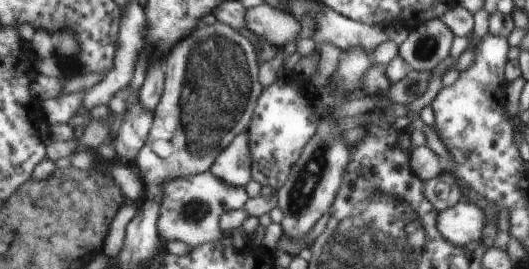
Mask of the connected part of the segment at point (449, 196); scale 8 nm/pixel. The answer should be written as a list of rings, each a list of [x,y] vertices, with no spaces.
[[[443,172],[435,178],[425,181],[423,192],[425,198],[440,214],[443,210],[455,206],[463,198],[458,181],[449,172]]]

